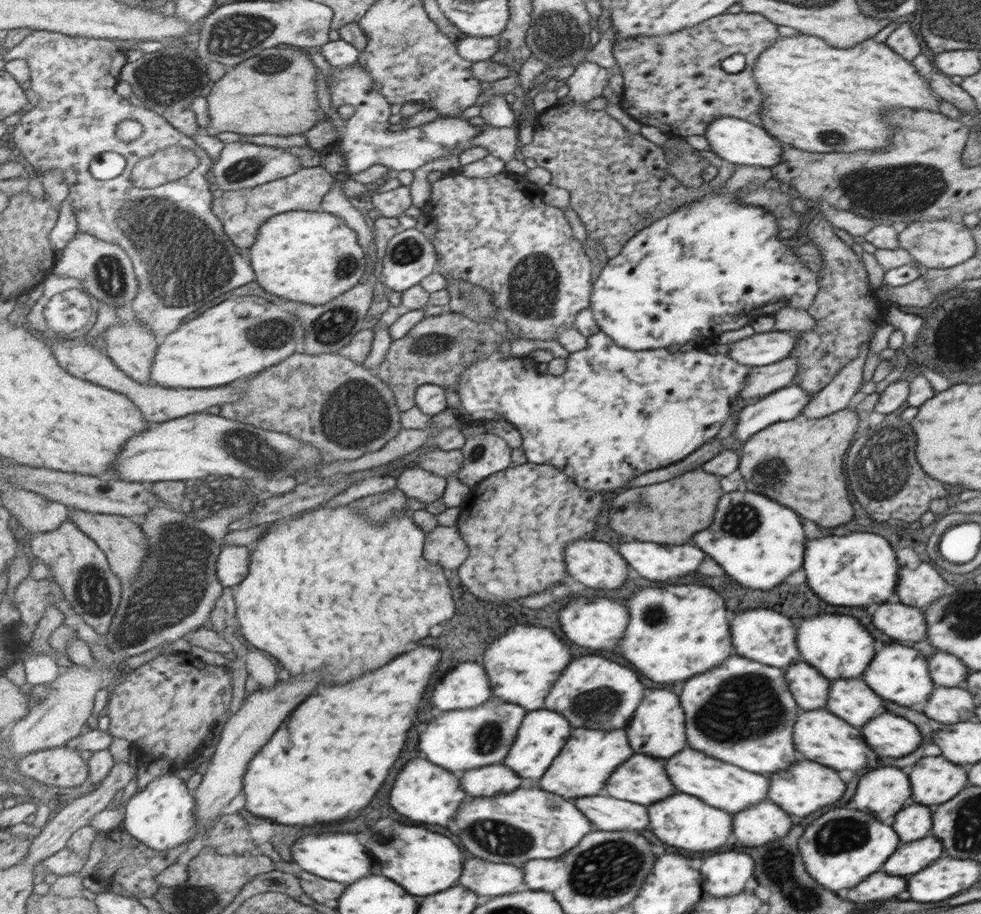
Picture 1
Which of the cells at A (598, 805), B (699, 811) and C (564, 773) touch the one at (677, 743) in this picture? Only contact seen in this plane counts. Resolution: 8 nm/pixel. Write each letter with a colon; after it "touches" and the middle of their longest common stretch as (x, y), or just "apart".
A: apart
B: apart
C: touches (628, 740)

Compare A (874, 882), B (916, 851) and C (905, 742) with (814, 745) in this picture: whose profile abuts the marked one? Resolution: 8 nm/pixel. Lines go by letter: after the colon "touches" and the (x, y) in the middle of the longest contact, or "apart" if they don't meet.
A: apart
B: apart
C: touches (865, 739)

